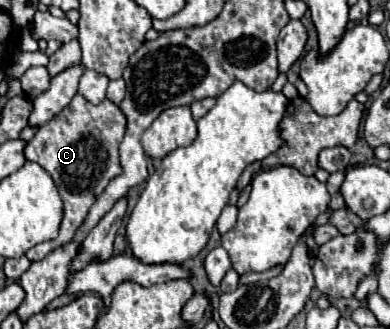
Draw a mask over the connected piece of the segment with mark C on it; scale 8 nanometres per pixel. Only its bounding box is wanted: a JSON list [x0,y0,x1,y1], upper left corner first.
[24,94,126,260]

